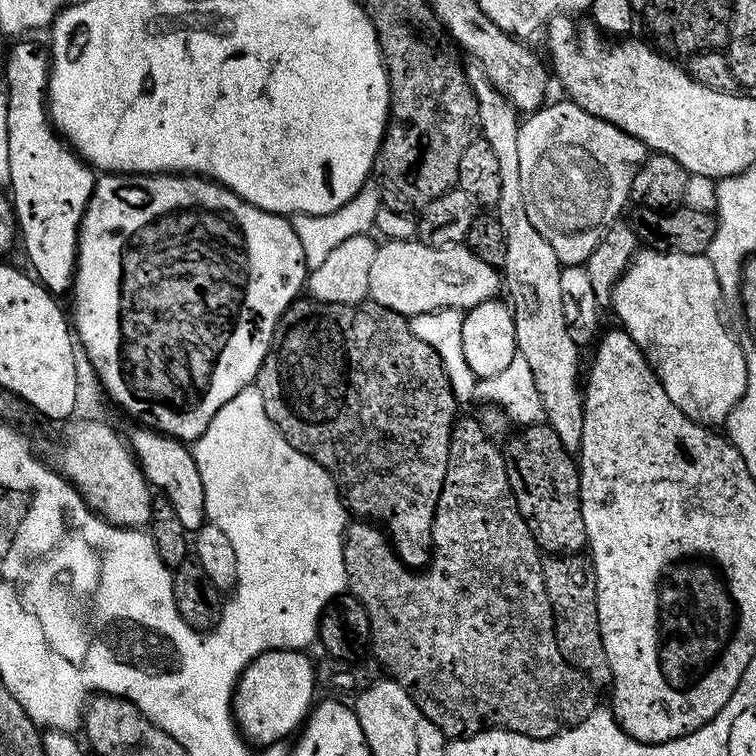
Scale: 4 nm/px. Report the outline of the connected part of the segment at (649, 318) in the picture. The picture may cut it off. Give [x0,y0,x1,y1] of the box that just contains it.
[610,247,746,426]

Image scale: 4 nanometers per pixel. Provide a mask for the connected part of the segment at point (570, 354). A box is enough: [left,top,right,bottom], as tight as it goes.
[466,62,584,454]

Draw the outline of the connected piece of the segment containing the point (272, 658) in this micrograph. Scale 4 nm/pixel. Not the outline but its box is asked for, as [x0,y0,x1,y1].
[232,650,318,746]

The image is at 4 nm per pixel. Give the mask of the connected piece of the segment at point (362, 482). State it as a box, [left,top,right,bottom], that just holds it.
[254,298,458,570]

